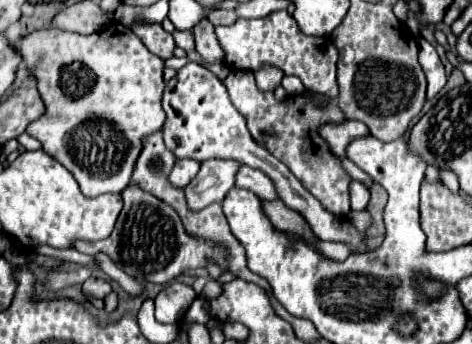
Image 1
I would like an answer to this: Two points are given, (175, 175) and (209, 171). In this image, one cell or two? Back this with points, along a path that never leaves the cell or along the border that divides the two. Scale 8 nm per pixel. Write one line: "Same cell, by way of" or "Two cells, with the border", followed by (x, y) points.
Two cells, with the border (184, 189), (186, 186), (188, 186), (188, 184), (190, 184), (190, 182), (196, 177), (196, 174), (200, 171), (201, 163)

